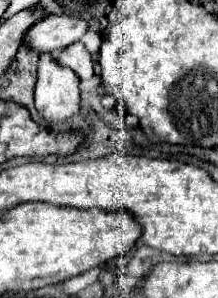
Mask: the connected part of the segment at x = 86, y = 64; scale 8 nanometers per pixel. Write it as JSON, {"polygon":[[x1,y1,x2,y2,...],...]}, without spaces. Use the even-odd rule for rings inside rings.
{"polygon":[[81,41,65,47,57,59,61,65,71,67,79,75,79,79,91,79,93,77,93,59]]}

